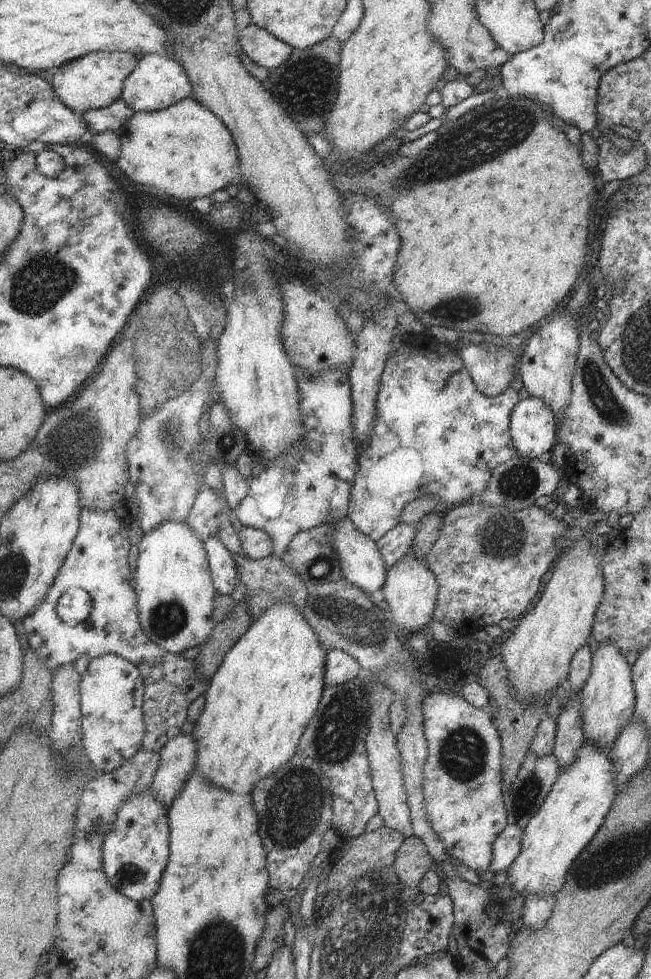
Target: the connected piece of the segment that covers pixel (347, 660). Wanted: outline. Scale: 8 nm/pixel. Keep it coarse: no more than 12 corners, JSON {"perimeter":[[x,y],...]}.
{"perimeter":[[339,649],[328,651],[325,685],[362,674],[360,664]]}

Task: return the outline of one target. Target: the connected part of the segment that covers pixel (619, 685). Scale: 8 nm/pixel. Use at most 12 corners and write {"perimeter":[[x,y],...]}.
{"perimeter":[[600,645],[581,697],[586,742],[611,751],[635,712],[632,667]]}

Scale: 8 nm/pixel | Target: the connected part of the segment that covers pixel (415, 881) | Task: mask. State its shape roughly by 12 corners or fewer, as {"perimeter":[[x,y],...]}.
{"perimeter":[[402,842],[392,869],[414,893],[433,862],[424,842]]}

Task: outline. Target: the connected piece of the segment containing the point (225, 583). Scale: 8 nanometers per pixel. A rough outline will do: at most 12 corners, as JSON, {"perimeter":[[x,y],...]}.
{"perimeter":[[218,532],[203,544],[214,589],[231,596],[238,584],[232,553]]}

